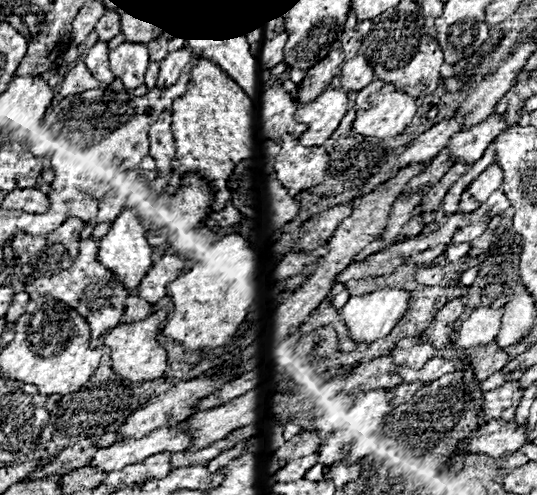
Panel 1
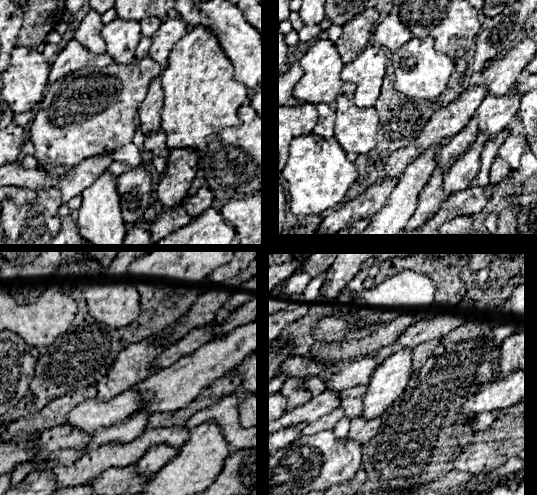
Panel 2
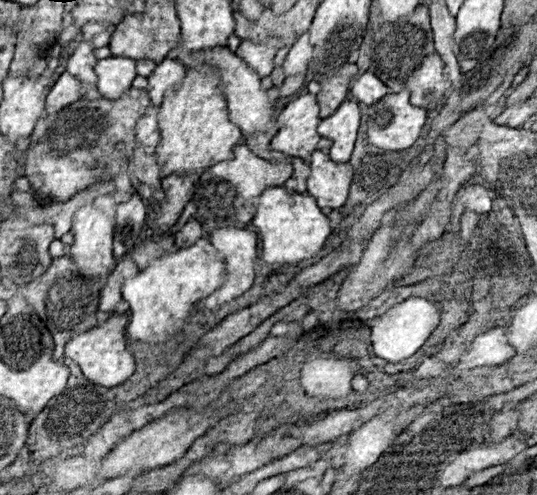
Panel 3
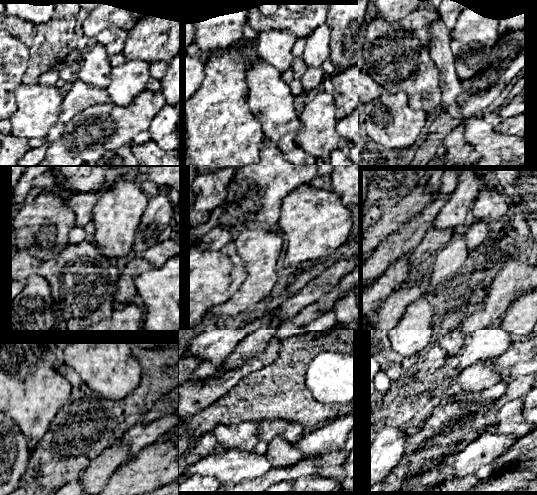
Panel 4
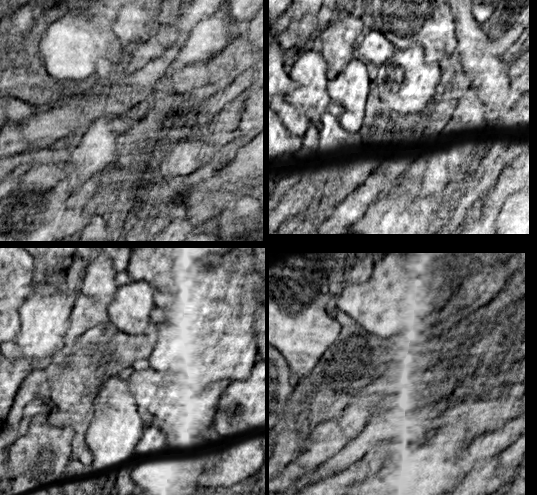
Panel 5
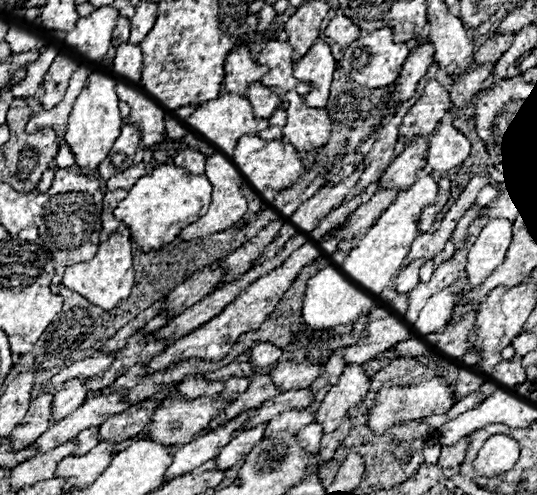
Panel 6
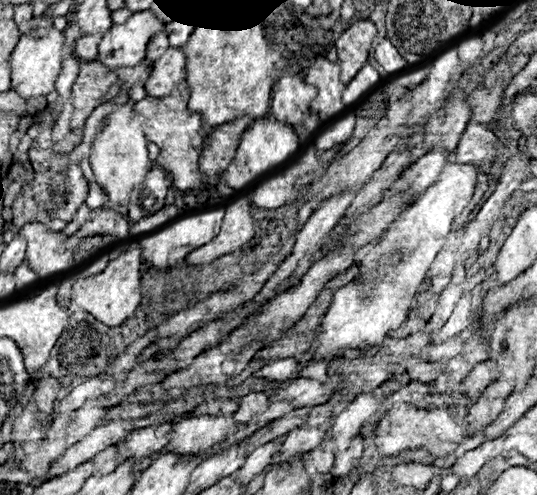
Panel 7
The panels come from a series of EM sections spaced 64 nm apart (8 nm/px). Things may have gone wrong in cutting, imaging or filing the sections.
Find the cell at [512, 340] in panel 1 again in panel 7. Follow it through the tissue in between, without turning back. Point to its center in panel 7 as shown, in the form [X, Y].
[534, 227]

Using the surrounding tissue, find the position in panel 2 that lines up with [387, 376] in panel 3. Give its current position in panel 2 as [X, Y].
[389, 322]

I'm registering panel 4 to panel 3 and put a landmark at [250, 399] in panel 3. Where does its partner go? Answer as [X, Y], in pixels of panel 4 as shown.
[258, 399]

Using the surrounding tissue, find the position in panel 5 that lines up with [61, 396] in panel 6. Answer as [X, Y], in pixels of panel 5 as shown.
[340, 423]

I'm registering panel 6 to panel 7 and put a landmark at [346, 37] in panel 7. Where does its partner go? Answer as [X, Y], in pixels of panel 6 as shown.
[296, 19]

